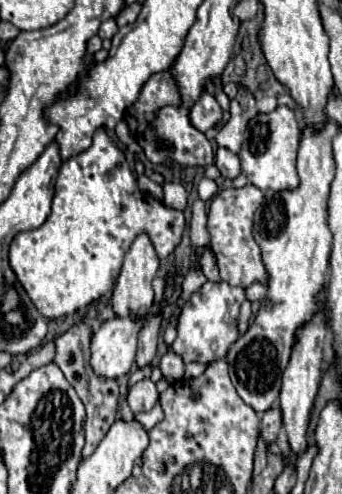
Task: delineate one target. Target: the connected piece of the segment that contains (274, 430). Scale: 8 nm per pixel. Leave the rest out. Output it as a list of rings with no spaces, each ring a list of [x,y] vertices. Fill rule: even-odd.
[[[271,407],[269,411],[263,413],[263,419],[261,419],[261,439],[265,443],[275,441],[279,429],[281,429],[281,409]]]

